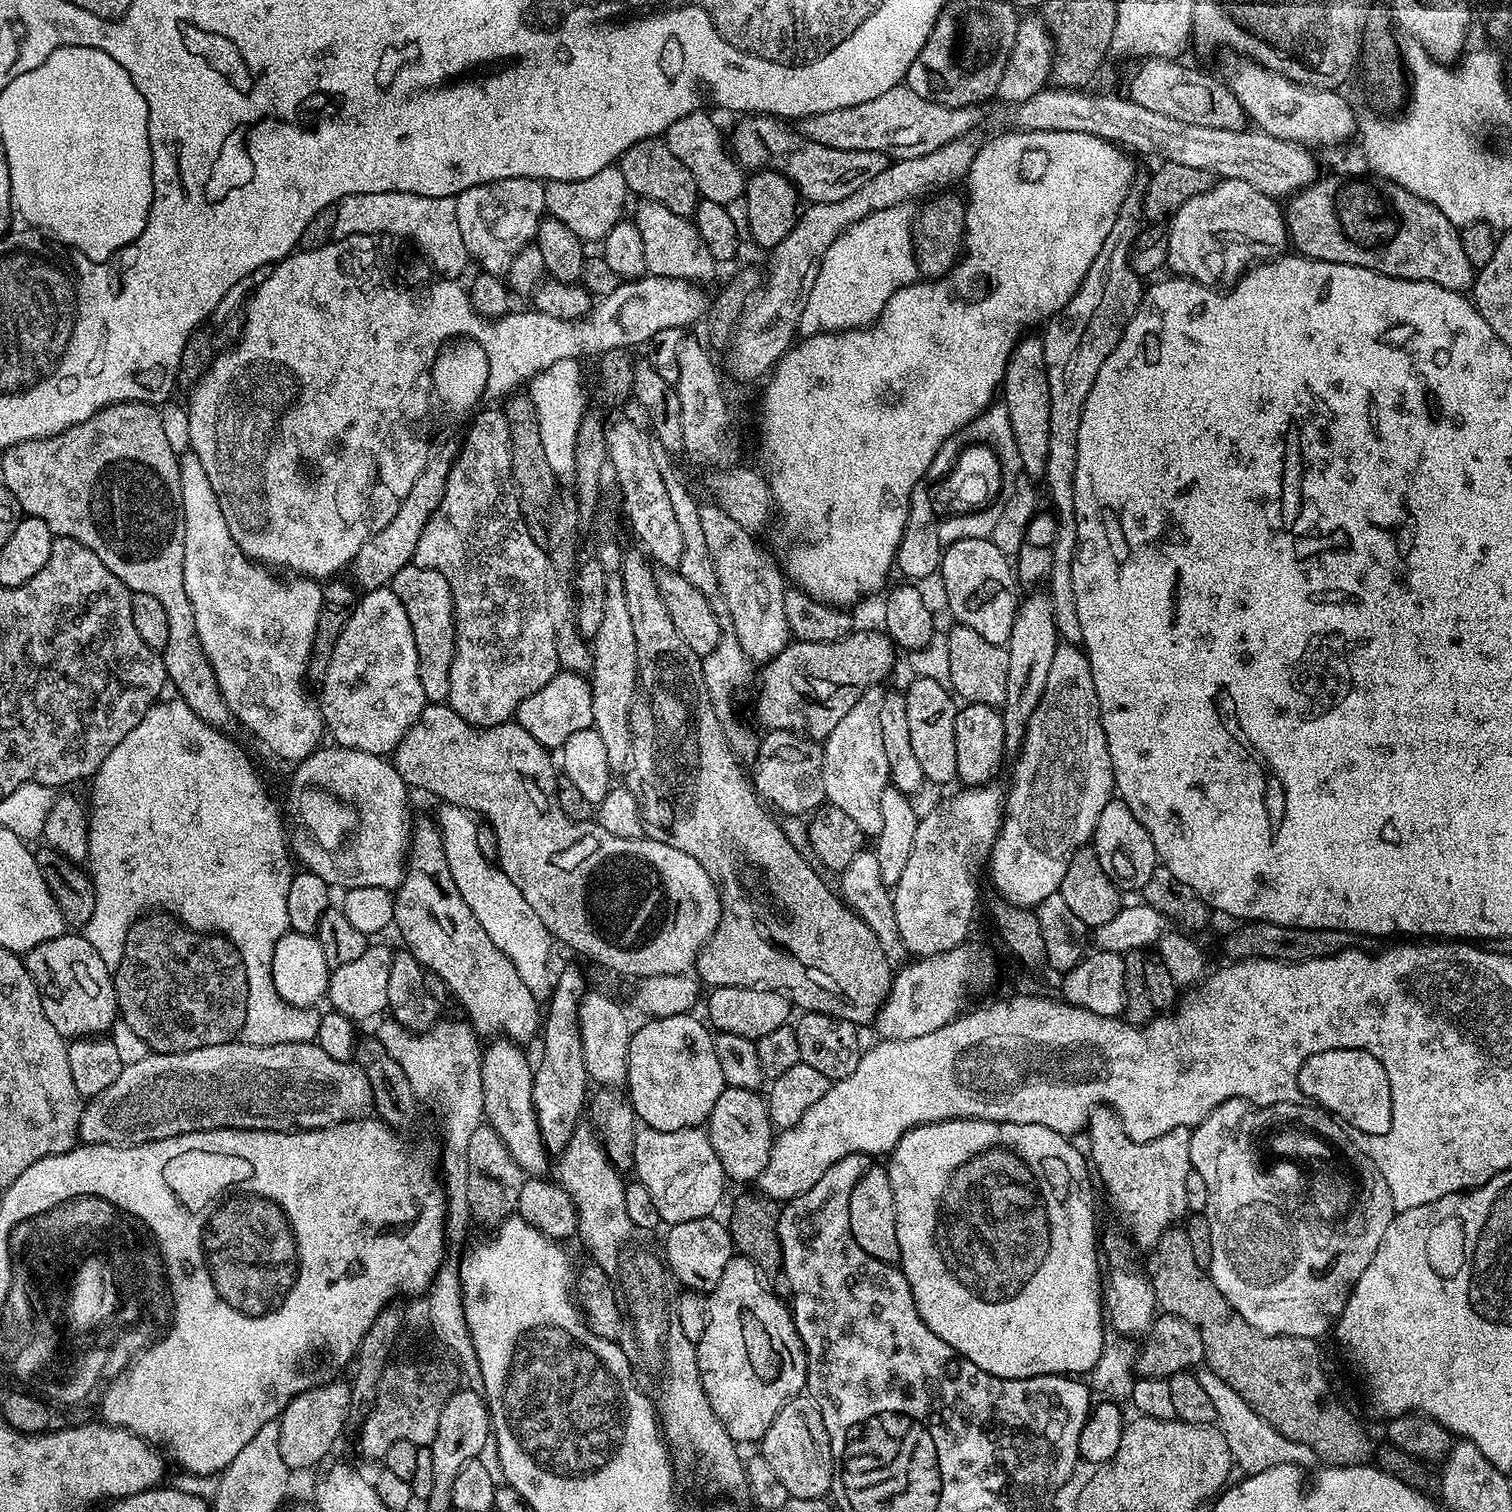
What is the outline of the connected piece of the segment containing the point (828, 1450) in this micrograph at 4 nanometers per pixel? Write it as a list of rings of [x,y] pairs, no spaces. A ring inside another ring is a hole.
[[[811,1398],[791,1400],[770,1422],[764,1439],[758,1444],[759,1455],[770,1462],[770,1470],[778,1474],[778,1482],[786,1486],[795,1500],[816,1500],[832,1491],[832,1445],[826,1434],[826,1422]]]

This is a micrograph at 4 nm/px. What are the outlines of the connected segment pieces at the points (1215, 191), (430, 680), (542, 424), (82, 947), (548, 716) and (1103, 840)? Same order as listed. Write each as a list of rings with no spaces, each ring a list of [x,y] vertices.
[[[1221,179],[1208,192],[1190,198],[1177,210],[1170,221],[1168,234],[1167,267],[1173,268],[1177,277],[1195,280],[1209,286],[1231,286],[1249,268],[1285,255],[1289,247],[1288,225],[1284,222],[1284,212],[1273,197],[1262,194],[1250,182]]]
[[[413,563],[394,574],[390,587],[398,602],[402,602],[406,618],[410,618],[410,630],[414,630],[414,646],[418,650],[418,682],[422,682],[424,699],[429,704],[443,704],[450,697],[450,666],[456,652],[452,590],[438,570]]]
[[[580,360],[554,362],[554,366],[542,370],[530,381],[530,395],[538,422],[538,438],[542,438],[546,462],[550,462],[550,470],[554,470],[554,474],[566,482],[571,481],[575,474],[575,442],[578,441],[579,424],[586,413],[580,366]]]
[[[63,934],[50,941],[42,941],[26,953],[23,962],[38,990],[42,1014],[46,1014],[50,1026],[54,1026],[54,1030],[58,1030],[58,1034],[65,1038],[95,1037],[107,1033],[118,1016],[116,991],[112,985],[113,973],[96,959],[94,946],[88,944],[88,939],[83,934],[72,935],[76,936]]]
[[[558,671],[550,682],[536,693],[530,694],[517,706],[515,723],[520,724],[522,730],[526,730],[526,734],[533,736],[543,748],[563,749],[566,738],[570,738],[570,734],[578,734],[580,730],[593,727],[592,686],[587,679],[584,679],[585,677],[577,672]]]
[[[1119,798],[1110,799],[1106,806],[1102,806],[1102,814],[1098,814],[1096,831],[1092,834],[1090,844],[1096,849],[1102,870],[1106,870],[1106,874],[1121,890],[1144,889],[1146,882],[1150,882],[1150,878],[1158,871],[1156,851],[1154,842],[1150,842],[1150,834],[1146,834],[1142,822],[1134,818],[1130,806],[1126,806]]]

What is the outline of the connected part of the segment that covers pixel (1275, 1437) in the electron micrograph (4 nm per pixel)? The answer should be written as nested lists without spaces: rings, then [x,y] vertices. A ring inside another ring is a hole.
[[[1200,1370],[1196,1372],[1196,1377],[1198,1382],[1202,1382],[1206,1395],[1214,1401],[1220,1433],[1226,1438],[1226,1446],[1232,1455],[1233,1465],[1239,1471],[1241,1468],[1241,1473],[1261,1472],[1283,1464],[1294,1464],[1301,1470],[1308,1470],[1311,1464],[1317,1463],[1314,1450],[1310,1450],[1310,1446],[1302,1446],[1302,1442],[1294,1442],[1290,1438],[1278,1434],[1278,1430],[1274,1430],[1274,1426],[1270,1426],[1270,1422],[1266,1422],[1266,1418],[1254,1414],[1254,1410],[1250,1410],[1247,1402],[1238,1394],[1234,1394],[1234,1390],[1230,1390],[1230,1386],[1226,1386],[1226,1382],[1222,1382],[1222,1378],[1218,1378],[1218,1374]]]

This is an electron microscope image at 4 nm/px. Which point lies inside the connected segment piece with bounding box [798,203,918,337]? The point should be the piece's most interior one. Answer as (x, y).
(885, 262)

